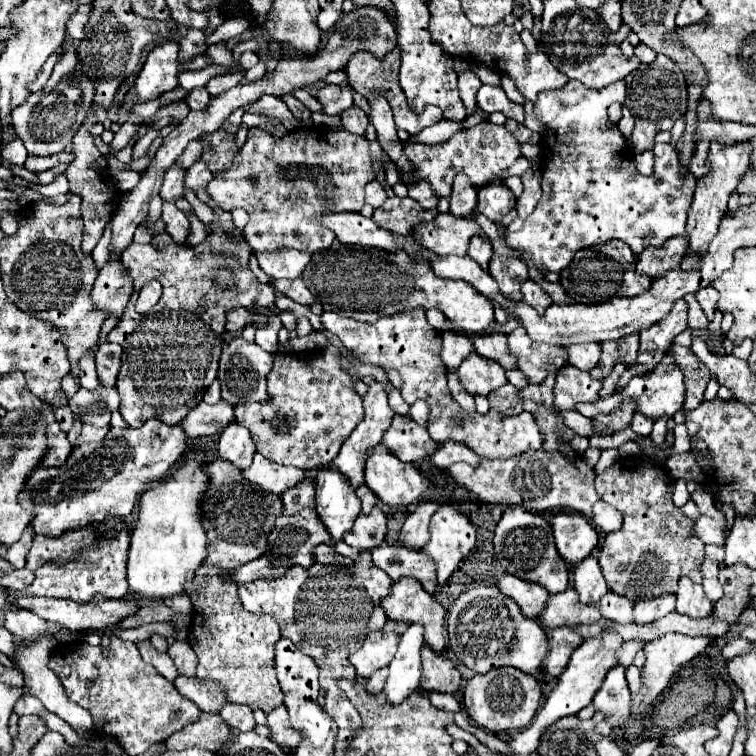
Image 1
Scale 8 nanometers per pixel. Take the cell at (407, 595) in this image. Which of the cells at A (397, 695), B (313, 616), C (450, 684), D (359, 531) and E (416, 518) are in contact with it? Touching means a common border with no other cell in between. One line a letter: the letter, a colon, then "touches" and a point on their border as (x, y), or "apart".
A: touches (423, 629)
B: touches (382, 598)
C: touches (434, 649)
D: apart
E: apart

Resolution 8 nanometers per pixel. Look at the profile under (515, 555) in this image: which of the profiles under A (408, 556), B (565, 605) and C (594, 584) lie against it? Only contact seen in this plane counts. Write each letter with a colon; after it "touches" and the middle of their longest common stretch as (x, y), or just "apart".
A: apart
B: touches (561, 591)
C: touches (570, 576)

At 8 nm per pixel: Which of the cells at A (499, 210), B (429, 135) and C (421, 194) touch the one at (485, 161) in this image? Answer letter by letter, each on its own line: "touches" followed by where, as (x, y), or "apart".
A: touches (487, 183)
B: touches (434, 143)
C: touches (430, 186)

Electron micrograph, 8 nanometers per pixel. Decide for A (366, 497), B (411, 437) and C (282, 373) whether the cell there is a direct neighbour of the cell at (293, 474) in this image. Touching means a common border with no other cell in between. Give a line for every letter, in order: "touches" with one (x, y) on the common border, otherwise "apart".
A: apart
B: apart
C: touches (281, 463)

